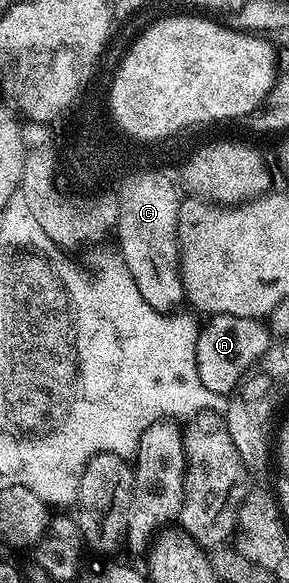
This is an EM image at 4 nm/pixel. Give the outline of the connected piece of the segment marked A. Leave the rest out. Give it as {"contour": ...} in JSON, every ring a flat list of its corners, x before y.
{"contour":[[213,314,201,325,196,341,198,376,210,392,228,396,240,381,259,363,268,350,270,331,259,318,239,318,229,314]]}

